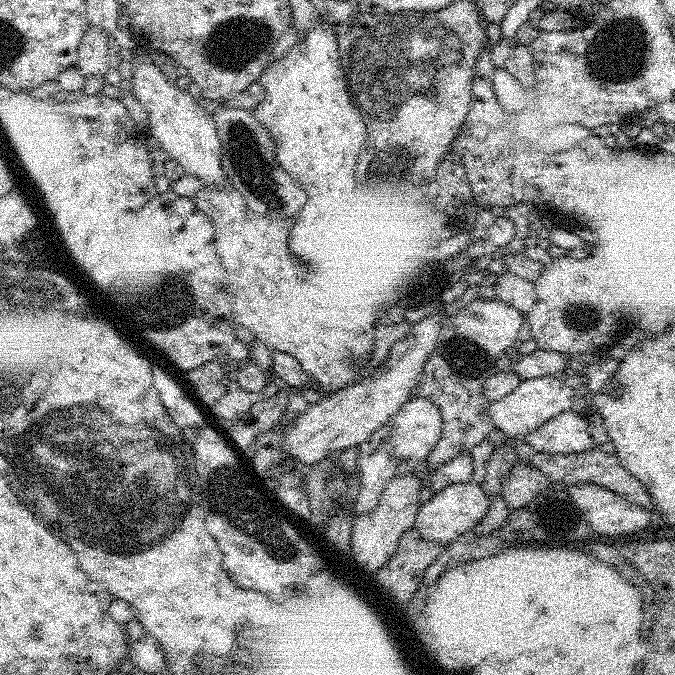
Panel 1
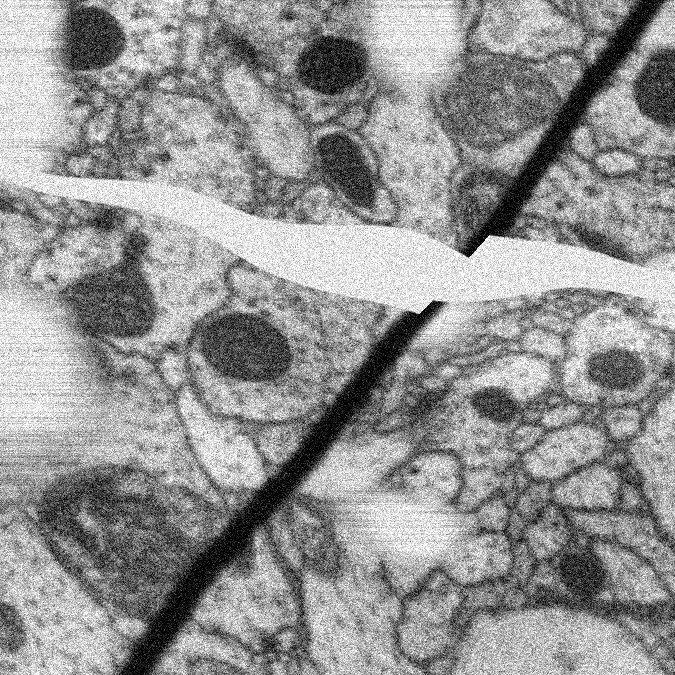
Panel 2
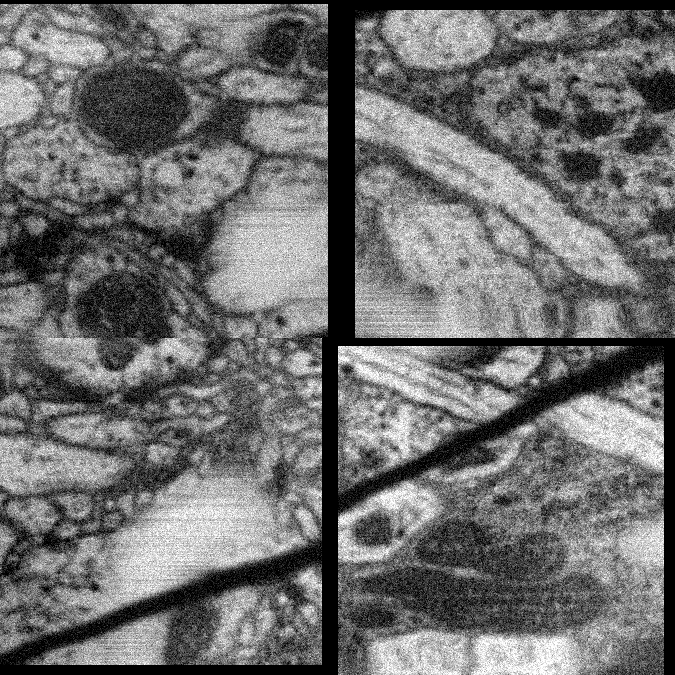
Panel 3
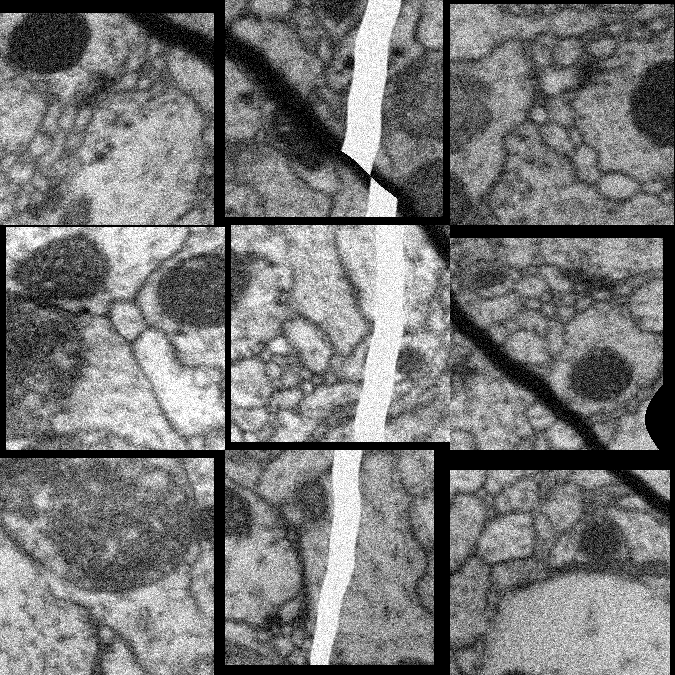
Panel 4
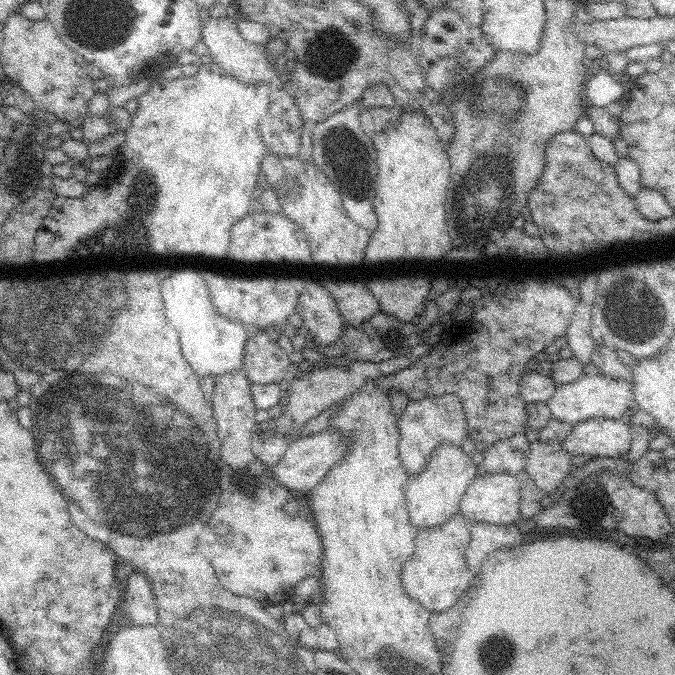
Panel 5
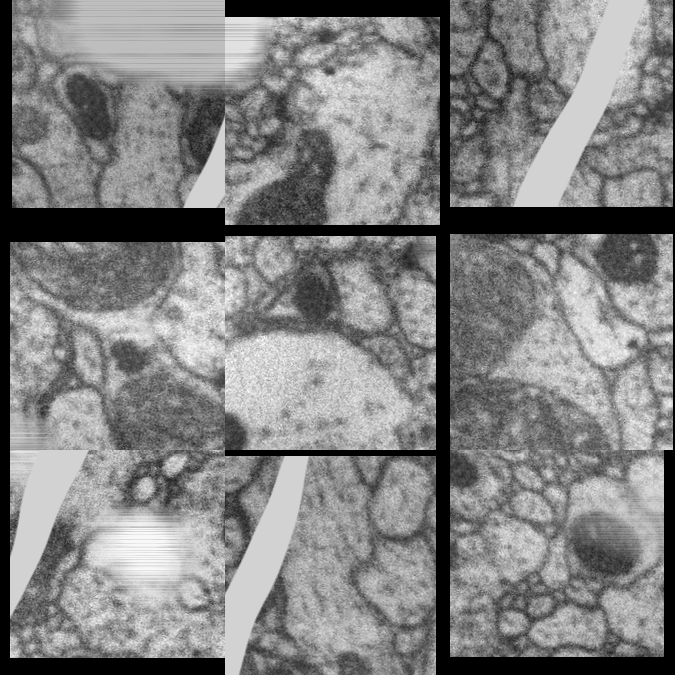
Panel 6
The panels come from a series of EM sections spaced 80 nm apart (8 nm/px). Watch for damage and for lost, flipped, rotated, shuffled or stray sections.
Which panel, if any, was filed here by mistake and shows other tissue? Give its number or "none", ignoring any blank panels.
3

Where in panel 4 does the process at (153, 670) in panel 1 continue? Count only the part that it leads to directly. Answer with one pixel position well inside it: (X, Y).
(118, 664)

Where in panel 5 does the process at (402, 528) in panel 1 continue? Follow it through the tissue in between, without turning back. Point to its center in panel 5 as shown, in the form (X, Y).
(436, 495)

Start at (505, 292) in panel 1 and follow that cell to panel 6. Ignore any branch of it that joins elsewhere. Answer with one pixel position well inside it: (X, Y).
(536, 509)

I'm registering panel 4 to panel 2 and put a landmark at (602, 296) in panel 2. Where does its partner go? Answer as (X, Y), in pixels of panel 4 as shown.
(595, 301)

